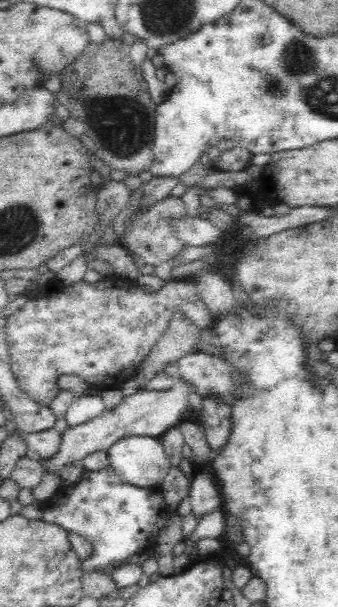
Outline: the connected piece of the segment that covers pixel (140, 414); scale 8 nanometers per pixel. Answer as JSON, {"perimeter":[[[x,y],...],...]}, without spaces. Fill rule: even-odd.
{"perimeter":[[[182,376],[177,377],[175,383],[166,390],[148,390],[143,387],[130,396],[124,396],[123,402],[115,409],[106,410],[104,414],[100,414],[84,424],[67,427],[61,434],[61,443],[55,455],[49,459],[40,459],[43,472],[60,475],[64,468],[81,462],[88,454],[107,450],[126,435],[157,437],[164,434],[168,428],[181,422],[180,420],[190,412],[188,396],[190,396],[192,387],[192,381],[188,381]]]}

